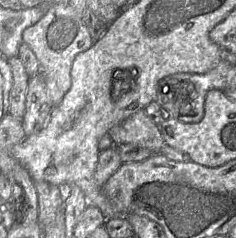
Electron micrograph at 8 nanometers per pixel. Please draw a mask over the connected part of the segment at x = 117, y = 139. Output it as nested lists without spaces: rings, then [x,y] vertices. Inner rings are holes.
[[[140,109],[127,119],[113,126],[109,135],[114,145],[137,144],[149,149],[153,154],[161,152],[164,140],[159,125]]]

